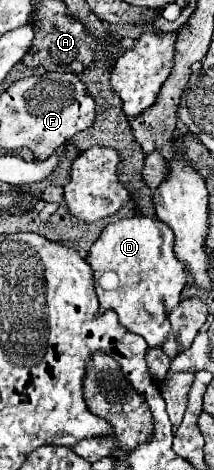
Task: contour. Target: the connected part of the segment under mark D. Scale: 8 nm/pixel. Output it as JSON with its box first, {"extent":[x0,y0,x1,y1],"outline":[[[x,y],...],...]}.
{"extent":[86,216,186,348],"outline":[[[132,216],[108,224],[108,228],[104,228],[104,232],[92,244],[86,262],[94,268],[96,294],[102,308],[100,312],[104,314],[106,310],[114,310],[118,314],[120,324],[128,332],[140,334],[150,348],[160,348],[170,332],[168,314],[174,306],[178,306],[180,292],[186,286],[184,264],[174,256],[174,234],[170,234],[170,228],[162,220],[146,218],[146,216]]]}

